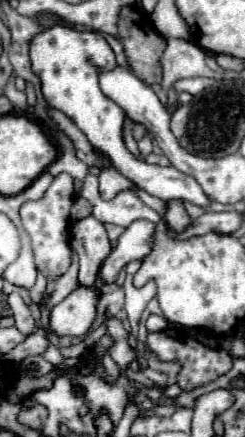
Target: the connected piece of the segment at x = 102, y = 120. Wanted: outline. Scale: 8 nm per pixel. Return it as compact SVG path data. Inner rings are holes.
M58 23L58 25L34 35L34 39L30 41L30 63L32 63L34 75L42 83L42 97L46 99L46 103L50 107L66 113L74 121L74 125L88 137L92 147L96 151L100 151L104 157L110 157L110 165L120 175L124 175L136 187L144 189L146 193L158 197L162 201L182 199L182 201L192 201L202 207L206 207L210 203L210 199L204 195L202 187L190 175L184 175L174 167L150 165L144 159L140 159L128 151L124 137L122 137L122 123L126 119L126 113L120 105L116 105L112 99L108 99L98 85L100 73L112 71L118 65L112 47L100 33L76 31L68 25Z

